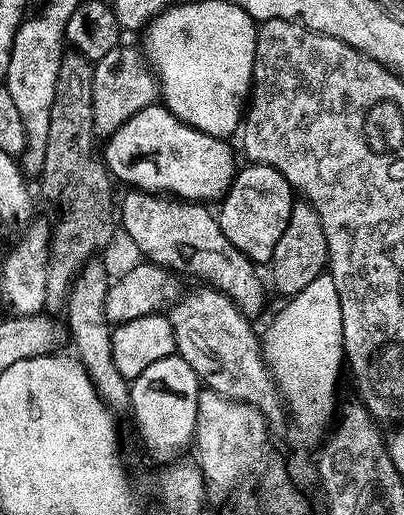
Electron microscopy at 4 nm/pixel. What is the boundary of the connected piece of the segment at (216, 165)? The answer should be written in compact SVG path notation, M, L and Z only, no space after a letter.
M163 104L148 105L130 115L102 145L102 160L117 182L161 191L189 201L212 203L223 198L238 172L229 142L179 121Z

